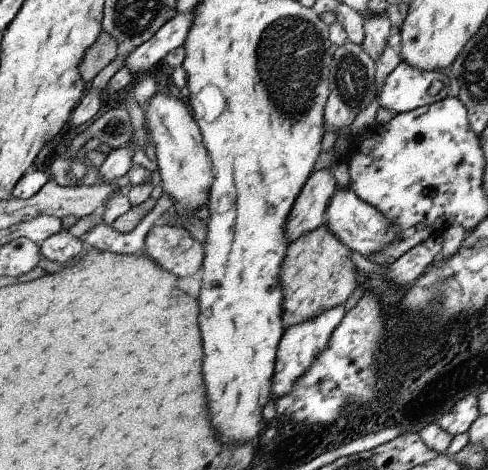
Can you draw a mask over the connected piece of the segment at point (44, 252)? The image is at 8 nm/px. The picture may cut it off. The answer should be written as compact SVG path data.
M62 229L43 240L38 246L42 258L57 262L57 264L65 264L75 258L84 245L81 238L73 237Z

